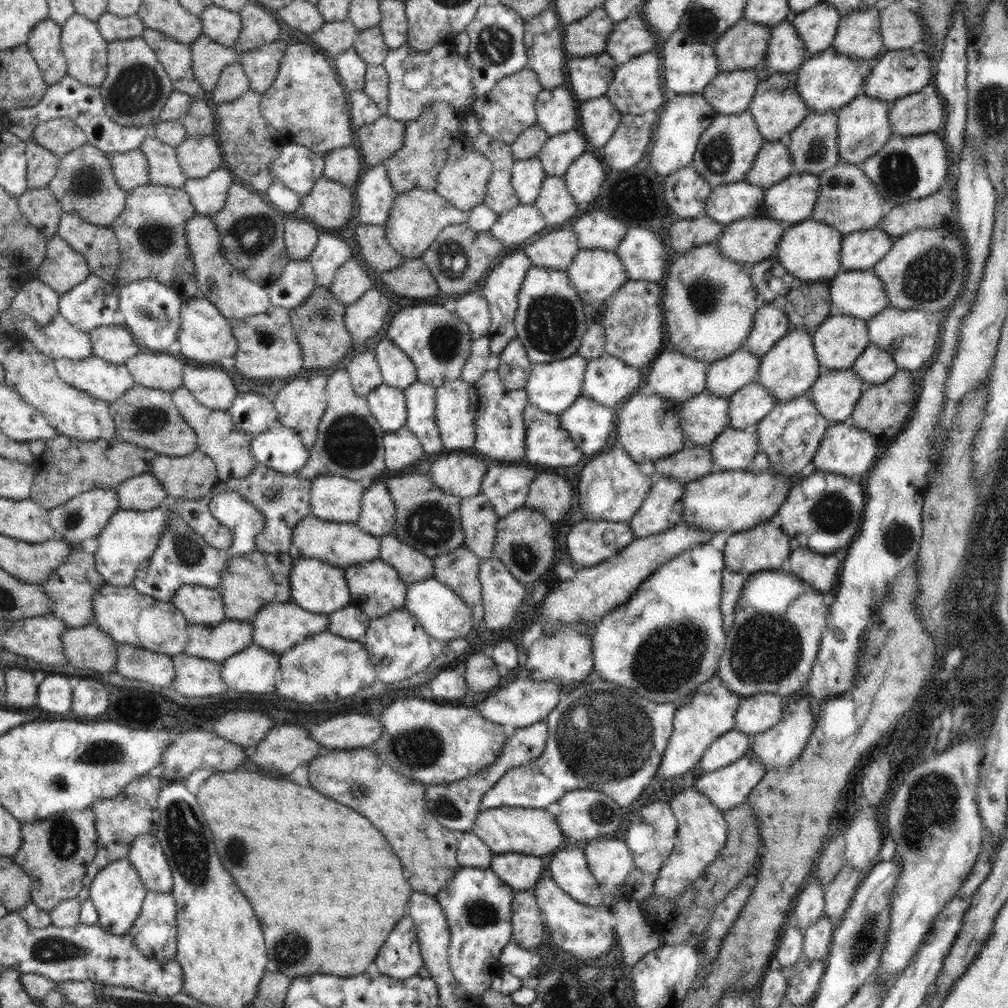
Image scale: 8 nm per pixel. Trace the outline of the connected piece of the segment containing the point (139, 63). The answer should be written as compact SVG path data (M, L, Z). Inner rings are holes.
M141 36L116 41L108 45L107 63L106 78L99 87L106 115L122 126L148 125L154 121L174 90L154 50Z

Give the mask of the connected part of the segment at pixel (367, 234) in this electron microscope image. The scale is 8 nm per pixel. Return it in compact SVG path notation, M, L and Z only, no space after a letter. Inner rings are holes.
M358 222L356 242L369 268L376 272L394 270L404 262L404 258L388 244L384 234L384 225L376 226Z

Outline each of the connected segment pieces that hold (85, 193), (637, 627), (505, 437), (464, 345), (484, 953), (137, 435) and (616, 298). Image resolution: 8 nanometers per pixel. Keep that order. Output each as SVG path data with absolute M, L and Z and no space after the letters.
M88 143L71 150L60 158L60 166L47 187L52 191L52 195L61 201L64 209L76 212L80 218L90 224L110 227L125 207L126 191L122 190L116 182L108 154Z
M708 542L682 551L653 570L628 602L594 626L590 640L595 676L655 703L687 698L715 674L724 653L721 577L725 568L723 551Z
M486 369L478 381L470 384L468 392L476 436L471 452L478 452L482 456L502 462L523 458L526 445L524 407L529 403L526 390L506 390L497 371Z
M442 304L402 308L392 318L386 336L410 358L416 368L417 380L434 386L436 389L444 382L462 376L462 367L469 356L470 343L473 338L468 328Z
M461 867L434 896L442 908L450 931L449 966L456 982L470 994L481 996L503 972L500 963L502 949L512 940L512 898L516 890L502 882L492 869Z
M135 384L126 390L120 398L110 401L108 404L113 416L116 438L152 450L158 455L166 455L169 457L186 456L187 454L192 454L197 449L197 437L193 429L185 422L180 411L176 408L171 393Z
M627 280L624 285L615 292L607 301L607 312L601 320L604 334L604 353L613 358L618 358L627 366L634 369L649 367L658 357L658 350L666 348L666 336L662 334L664 328L663 312L661 307L661 295L663 291L658 283L648 281Z

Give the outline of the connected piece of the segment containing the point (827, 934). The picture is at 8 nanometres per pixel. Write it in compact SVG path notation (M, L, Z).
M821 917L816 923L812 923L806 928L804 933L804 944L802 946L802 956L808 957L810 961L827 958L832 944L832 936L835 926L829 918Z

